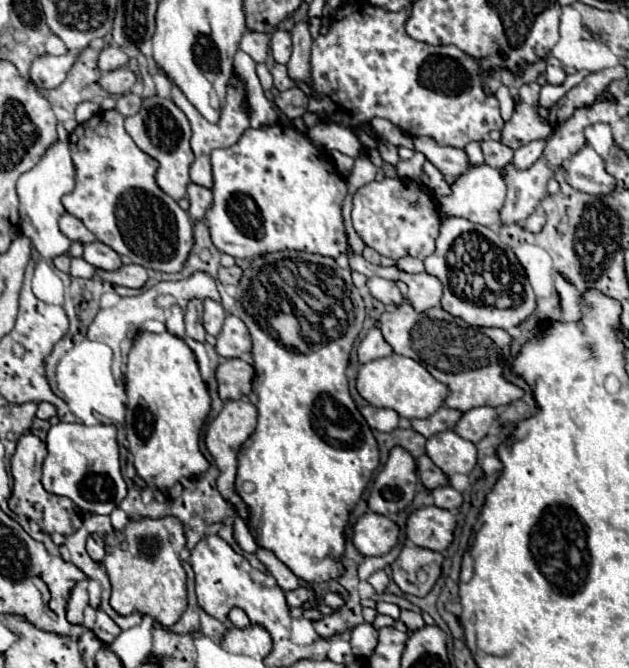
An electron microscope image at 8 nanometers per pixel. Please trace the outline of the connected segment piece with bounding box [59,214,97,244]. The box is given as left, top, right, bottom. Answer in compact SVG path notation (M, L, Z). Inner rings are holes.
M63 214L63 216L61 216L59 228L61 228L61 232L63 232L69 240L75 240L75 242L81 242L81 244L89 244L89 242L97 240L97 238L85 228L85 224L83 224L79 218L71 216L71 214Z

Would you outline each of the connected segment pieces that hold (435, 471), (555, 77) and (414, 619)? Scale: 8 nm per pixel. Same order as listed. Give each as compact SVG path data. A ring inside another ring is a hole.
M419 456L417 458L417 466L419 466L419 480L425 488L433 490L437 486L449 486L449 478L431 462L429 456Z
M551 52L545 54L545 62L547 62L547 70L545 70L547 82L555 84L555 86L561 86L565 82L565 78L567 78L567 74L563 70L563 64Z
M401 610L401 618L399 618L399 620L401 620L411 632L413 632L413 630L419 630L419 628L425 626L421 614L419 614L419 612L411 612L411 610Z

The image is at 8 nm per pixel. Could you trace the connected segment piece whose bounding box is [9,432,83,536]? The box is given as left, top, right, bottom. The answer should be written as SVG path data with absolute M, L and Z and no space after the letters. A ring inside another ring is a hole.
M25 432L19 438L17 452L11 458L11 476L13 476L15 484L13 484L13 492L9 498L9 508L19 516L25 516L25 518L37 522L39 528L47 534L57 532L57 534L67 536L67 534L73 534L81 528L81 524L83 524L81 510L77 510L71 500L53 496L53 494L43 490L43 486L41 486L41 464L45 460L45 456L47 456L47 446L37 436L33 436L31 432ZM65 500L67 500L67 504L65 504Z

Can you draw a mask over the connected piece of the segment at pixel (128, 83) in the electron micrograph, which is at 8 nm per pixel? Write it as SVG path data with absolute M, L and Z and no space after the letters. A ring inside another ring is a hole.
M117 68L117 70L105 72L105 74L101 74L101 80L99 80L99 84L109 94L115 94L115 96L129 94L131 88L135 86L135 82L137 82L137 76L129 68Z

